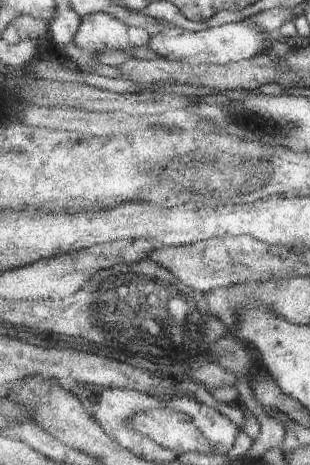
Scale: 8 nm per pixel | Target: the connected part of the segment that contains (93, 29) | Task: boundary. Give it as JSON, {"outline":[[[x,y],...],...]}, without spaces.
{"outline":[[[106,12],[91,13],[82,18],[79,30],[72,40],[79,48],[95,53],[103,50],[127,50],[135,46],[148,46],[150,34],[142,28],[125,24],[121,19],[115,18]]]}

